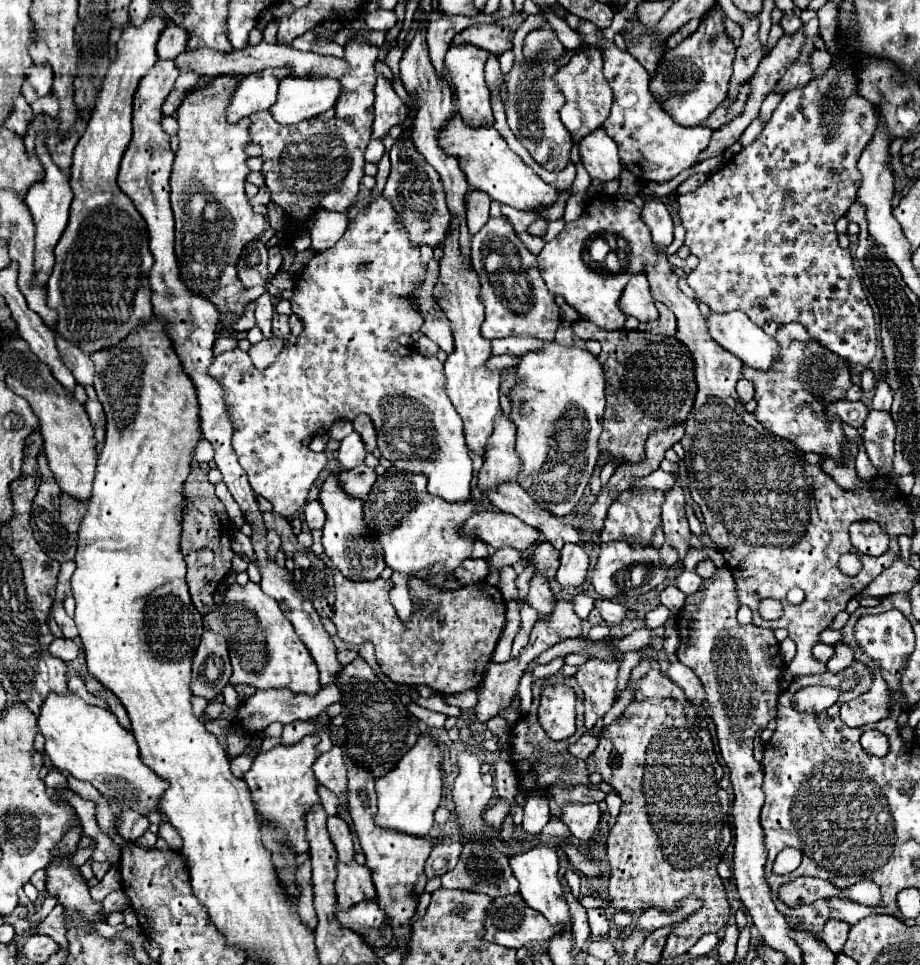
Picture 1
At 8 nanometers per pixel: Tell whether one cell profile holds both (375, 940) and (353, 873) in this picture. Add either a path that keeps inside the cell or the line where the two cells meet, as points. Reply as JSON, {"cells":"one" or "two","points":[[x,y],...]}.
{"cells":"two","points":[[337,907],[339,909],[346,911],[347,909],[350,909],[350,906],[358,905],[360,902],[368,901],[369,899],[376,899]]}

